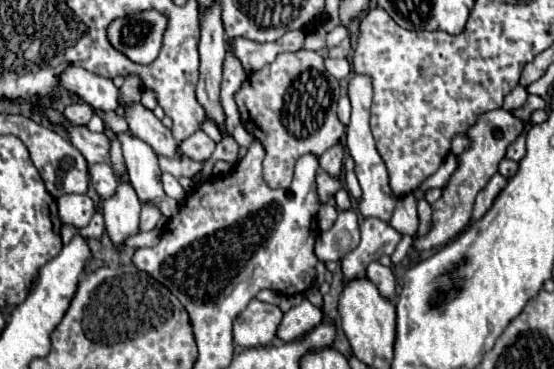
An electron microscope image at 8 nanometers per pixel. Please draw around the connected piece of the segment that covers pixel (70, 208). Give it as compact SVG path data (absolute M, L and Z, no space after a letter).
M62 195L58 199L58 211L60 211L60 221L64 225L82 229L90 223L94 215L94 203L88 195Z

